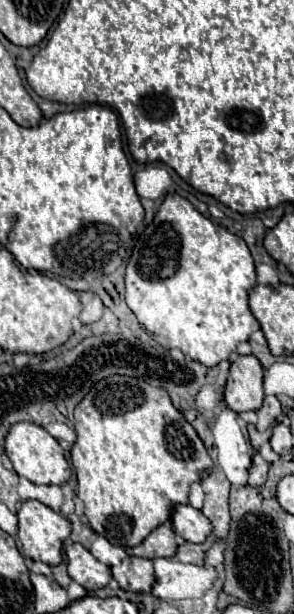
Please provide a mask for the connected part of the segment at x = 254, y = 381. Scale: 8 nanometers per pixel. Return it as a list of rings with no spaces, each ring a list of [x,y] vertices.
[[[240,355],[230,365],[224,403],[236,413],[256,411],[262,405],[262,365],[254,355]]]

